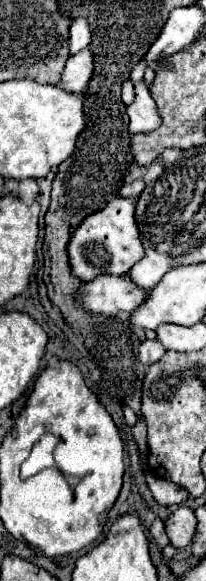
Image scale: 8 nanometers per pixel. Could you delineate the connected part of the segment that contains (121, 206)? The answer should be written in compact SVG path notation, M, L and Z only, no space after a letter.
M115 198L103 210L97 210L93 216L87 216L79 228L73 232L69 240L69 266L71 272L87 282L99 274L115 274L121 276L129 272L129 268L141 260L143 246L139 240L137 224L133 220L135 200Z

